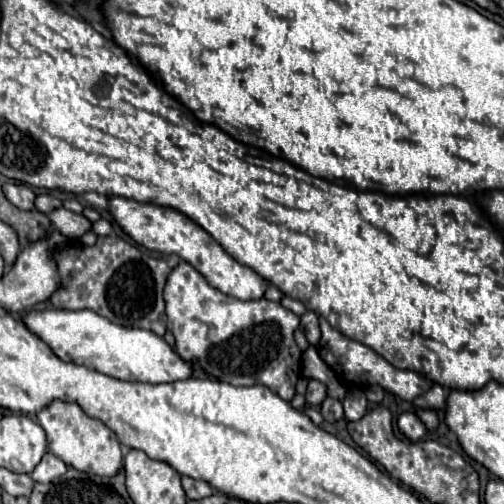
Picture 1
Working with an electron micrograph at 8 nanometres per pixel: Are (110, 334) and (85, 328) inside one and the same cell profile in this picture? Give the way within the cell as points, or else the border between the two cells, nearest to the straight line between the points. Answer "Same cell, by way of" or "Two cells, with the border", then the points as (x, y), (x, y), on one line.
Same cell, by way of (98, 325)

